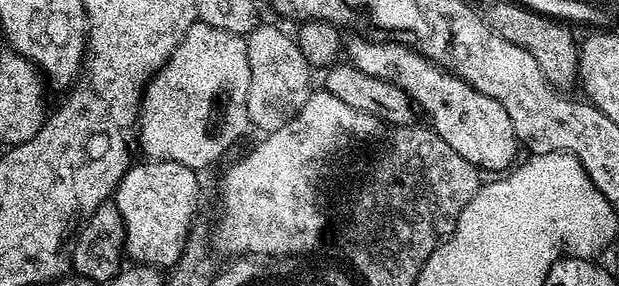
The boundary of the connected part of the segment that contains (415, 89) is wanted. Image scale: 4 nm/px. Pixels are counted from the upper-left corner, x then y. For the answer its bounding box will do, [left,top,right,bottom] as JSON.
[383,42,521,173]

